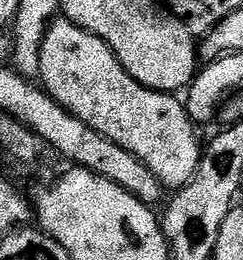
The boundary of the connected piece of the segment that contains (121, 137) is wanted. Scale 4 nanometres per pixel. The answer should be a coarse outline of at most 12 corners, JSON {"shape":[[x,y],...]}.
{"shape":[[47,25],[38,79],[62,108],[184,188],[201,155],[178,95],[101,38]]}

